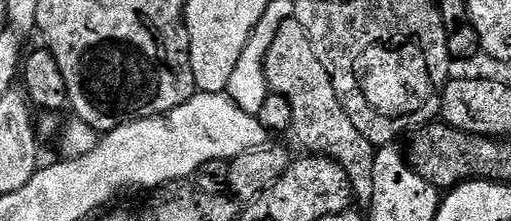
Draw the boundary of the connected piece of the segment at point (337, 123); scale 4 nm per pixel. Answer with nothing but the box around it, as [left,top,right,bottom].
[265,20,377,202]

